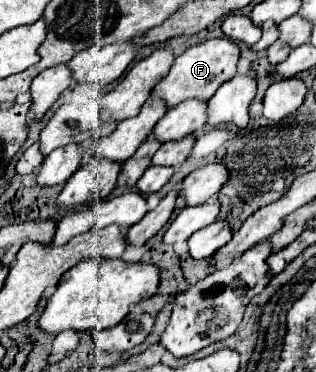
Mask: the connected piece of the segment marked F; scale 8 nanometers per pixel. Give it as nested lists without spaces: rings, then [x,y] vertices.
[[[225,37],[209,39],[205,43],[193,45],[183,55],[175,57],[169,75],[153,87],[151,95],[161,97],[165,101],[167,109],[171,109],[187,99],[209,101],[215,95],[215,91],[221,87],[221,83],[225,83],[227,79],[231,79],[231,75],[235,75],[237,61],[239,61],[239,47]]]

